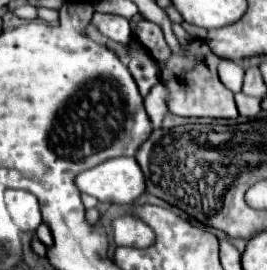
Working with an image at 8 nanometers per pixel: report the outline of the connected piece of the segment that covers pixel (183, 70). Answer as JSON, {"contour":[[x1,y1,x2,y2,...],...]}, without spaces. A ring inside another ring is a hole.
{"contour":[[191,41,183,49,185,49,185,55,173,53,169,61,157,63,161,71,161,81,169,89,169,111,179,117,237,119,233,93,219,81,219,75,217,75,217,65,221,59,209,49,205,41]]}

